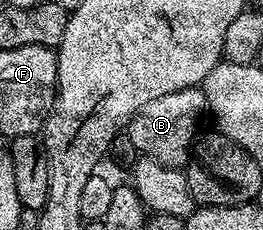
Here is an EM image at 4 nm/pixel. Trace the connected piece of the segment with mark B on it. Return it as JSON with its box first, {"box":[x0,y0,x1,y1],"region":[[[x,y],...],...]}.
{"box":[126,88,205,167],"region":[[[203,88],[183,89],[159,99],[150,99],[126,126],[126,136],[134,143],[137,154],[158,159],[163,165],[184,167],[189,164],[198,140],[200,116],[205,116]]]}

